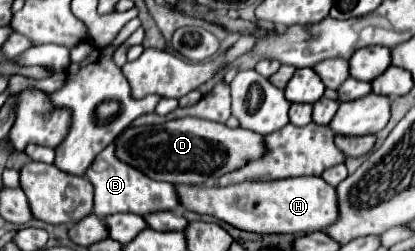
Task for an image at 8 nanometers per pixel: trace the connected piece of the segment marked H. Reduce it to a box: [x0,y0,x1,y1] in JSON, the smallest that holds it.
[176,176,338,234]

